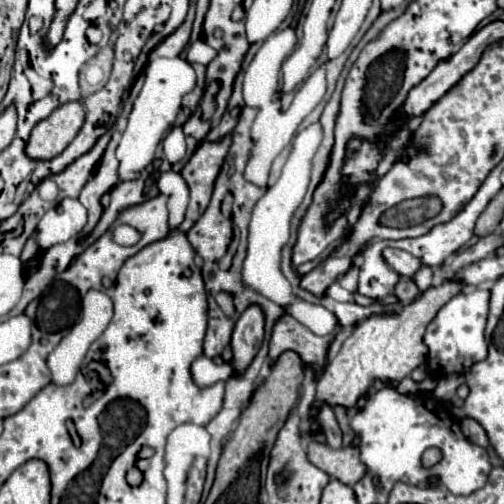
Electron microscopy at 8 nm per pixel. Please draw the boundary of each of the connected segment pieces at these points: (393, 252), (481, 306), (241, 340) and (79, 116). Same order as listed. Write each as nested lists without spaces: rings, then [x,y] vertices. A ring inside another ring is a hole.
[[[385,248],[383,256],[385,256],[387,264],[389,264],[397,274],[407,276],[407,278],[413,278],[415,272],[421,268],[421,262],[419,262],[413,254],[409,254],[409,252],[405,252],[405,250]]]
[[[489,290],[475,292],[459,292],[453,296],[429,322],[425,332],[425,344],[429,348],[427,366],[443,368],[445,374],[465,374],[475,362],[487,358],[487,342],[485,342],[485,322],[489,314]]]
[[[249,306],[237,320],[231,338],[231,350],[233,350],[231,364],[235,374],[243,374],[253,362],[255,354],[259,352],[263,342],[263,326],[265,318],[259,306]]]
[[[67,102],[51,112],[49,118],[41,120],[29,138],[27,156],[33,160],[55,158],[69,146],[85,122],[83,102]]]

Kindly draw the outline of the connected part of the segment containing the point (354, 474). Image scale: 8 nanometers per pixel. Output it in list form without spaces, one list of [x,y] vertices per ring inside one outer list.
[[[309,442],[307,456],[317,468],[327,472],[331,478],[341,480],[343,484],[353,486],[365,476],[365,464],[359,460],[357,446],[345,446],[335,450],[321,442]]]

